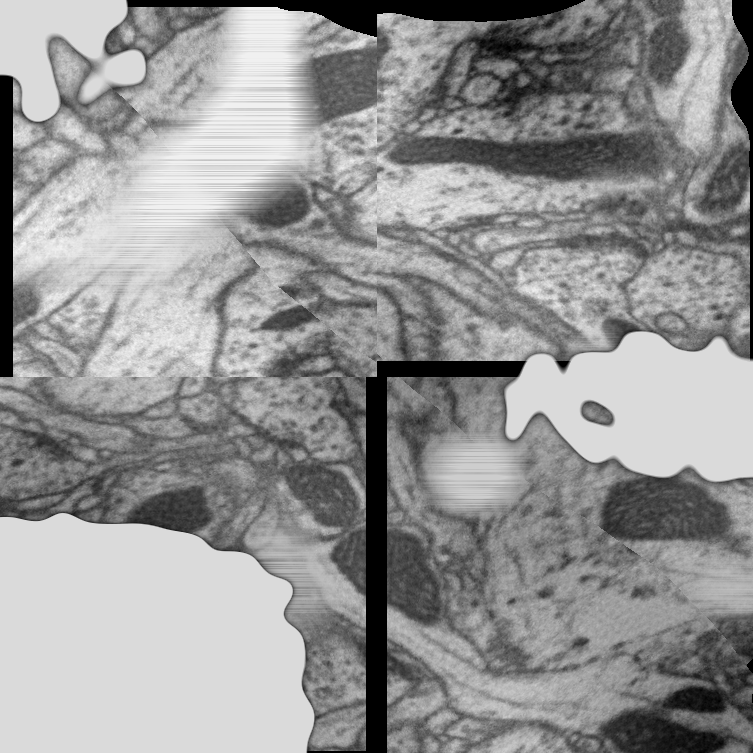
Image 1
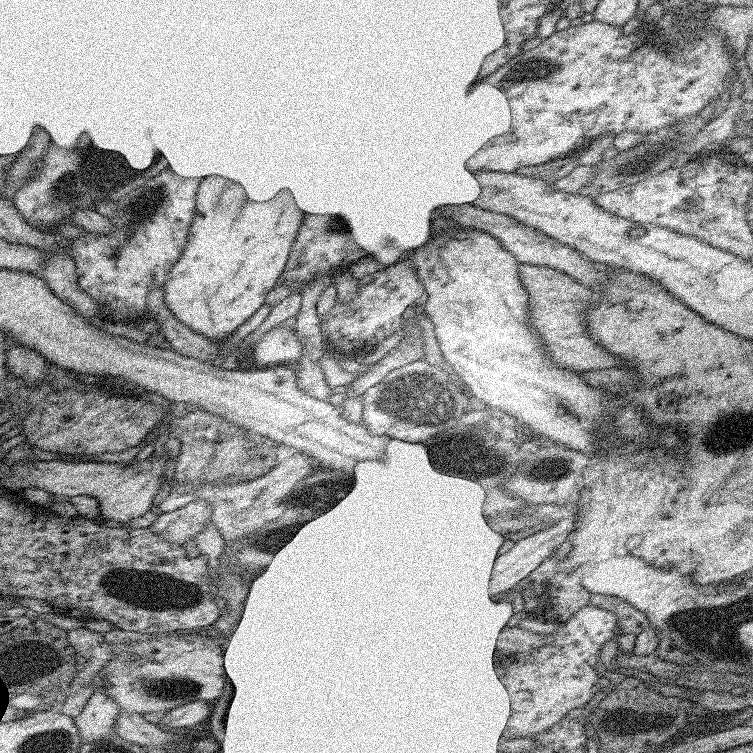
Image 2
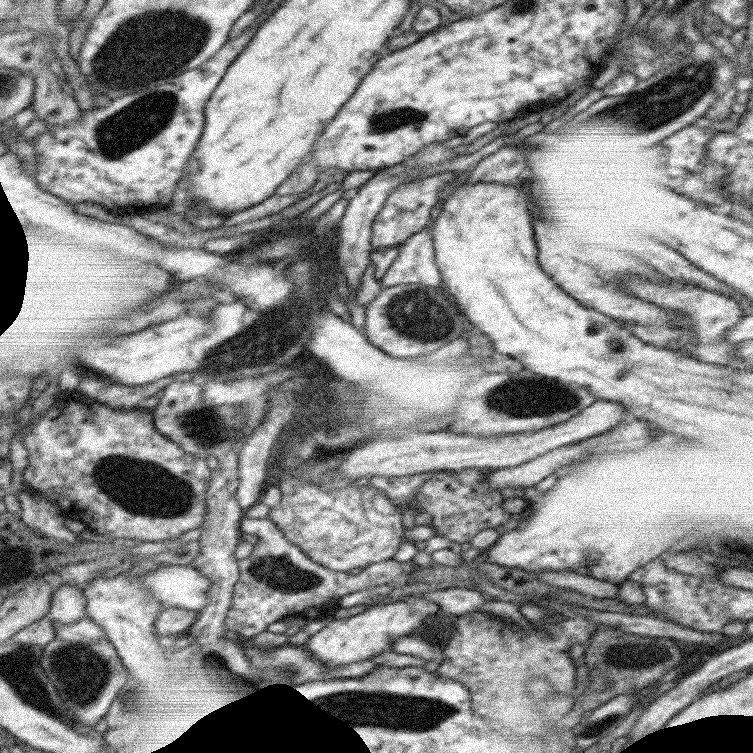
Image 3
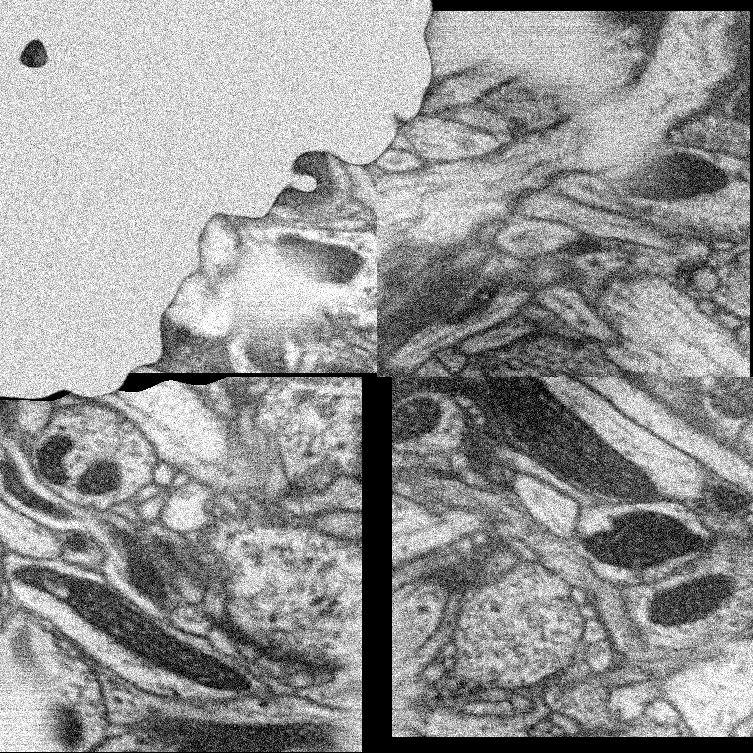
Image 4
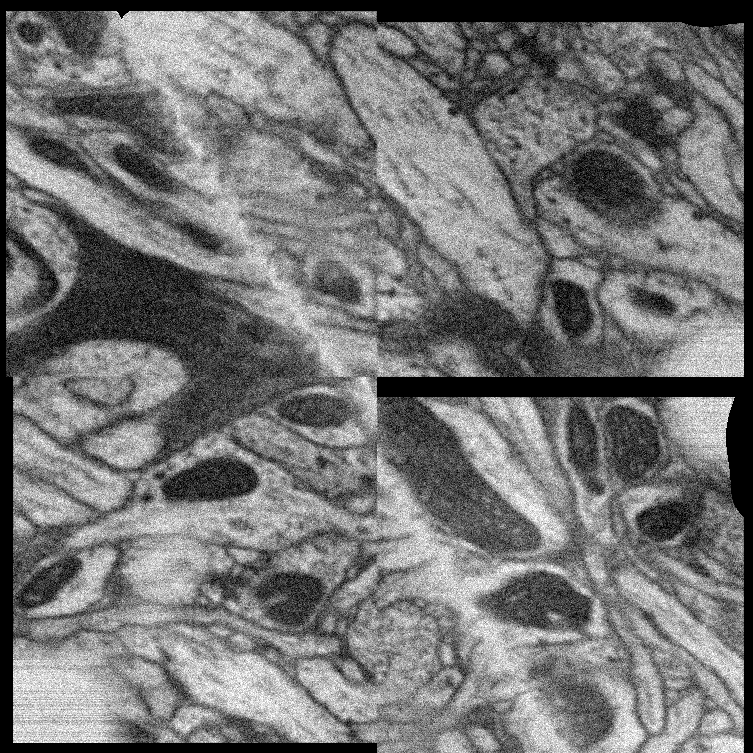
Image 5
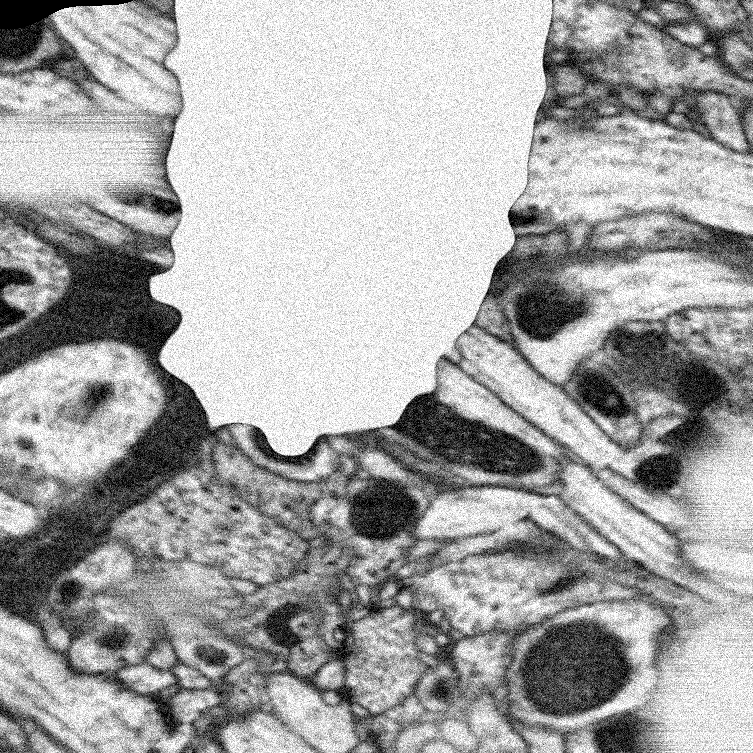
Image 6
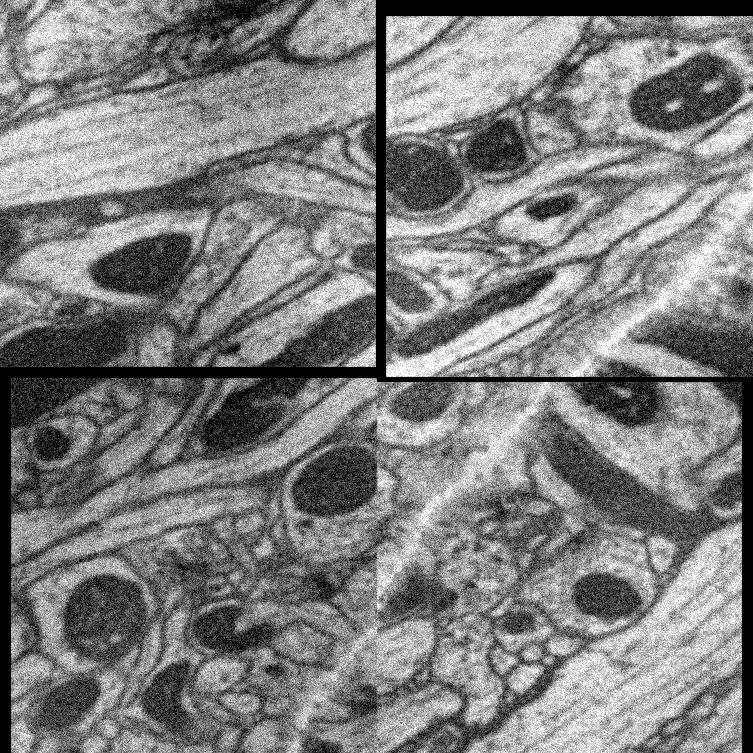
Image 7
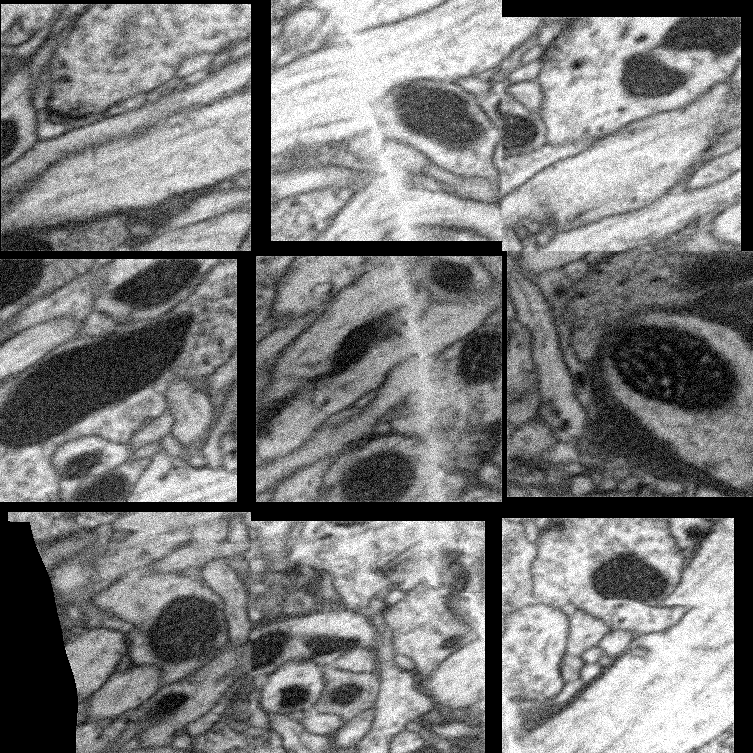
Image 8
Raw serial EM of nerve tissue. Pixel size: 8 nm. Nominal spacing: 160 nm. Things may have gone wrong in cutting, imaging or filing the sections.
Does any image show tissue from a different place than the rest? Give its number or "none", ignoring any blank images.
none

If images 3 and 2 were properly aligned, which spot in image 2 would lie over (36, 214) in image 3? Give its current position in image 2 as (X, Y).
(44, 328)

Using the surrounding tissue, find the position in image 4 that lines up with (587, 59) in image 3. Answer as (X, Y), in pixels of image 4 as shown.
(208, 595)

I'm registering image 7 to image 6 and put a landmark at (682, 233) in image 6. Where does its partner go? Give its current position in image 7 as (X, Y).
(25, 222)

